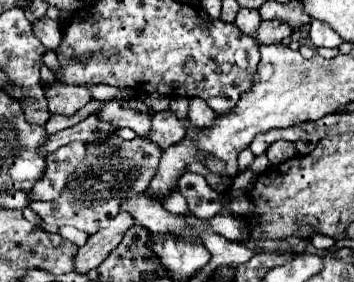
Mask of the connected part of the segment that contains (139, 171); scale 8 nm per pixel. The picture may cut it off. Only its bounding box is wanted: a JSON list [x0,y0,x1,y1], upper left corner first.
[29,136,162,236]

